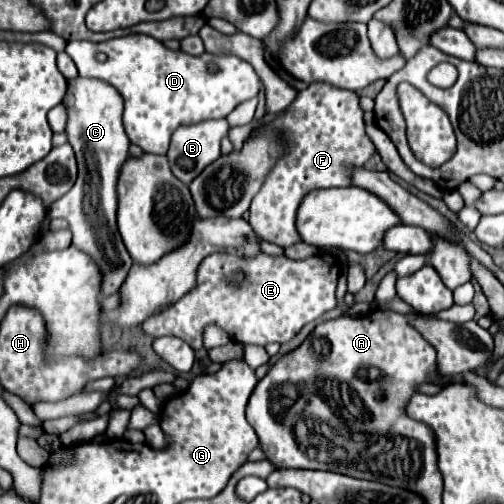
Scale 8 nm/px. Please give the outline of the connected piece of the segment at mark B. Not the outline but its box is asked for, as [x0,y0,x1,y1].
[167,120,227,184]

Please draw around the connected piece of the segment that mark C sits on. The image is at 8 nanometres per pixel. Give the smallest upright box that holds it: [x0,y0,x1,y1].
[49,76,133,296]

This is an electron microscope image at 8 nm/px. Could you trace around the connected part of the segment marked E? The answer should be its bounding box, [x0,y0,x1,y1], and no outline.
[143,254,341,350]

